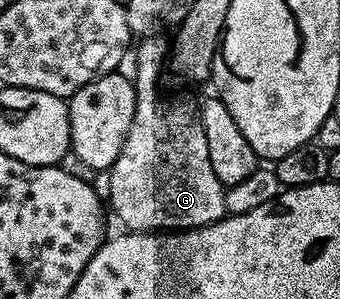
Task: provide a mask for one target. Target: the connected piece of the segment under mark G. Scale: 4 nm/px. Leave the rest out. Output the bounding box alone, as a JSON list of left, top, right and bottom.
[108,36,227,233]

